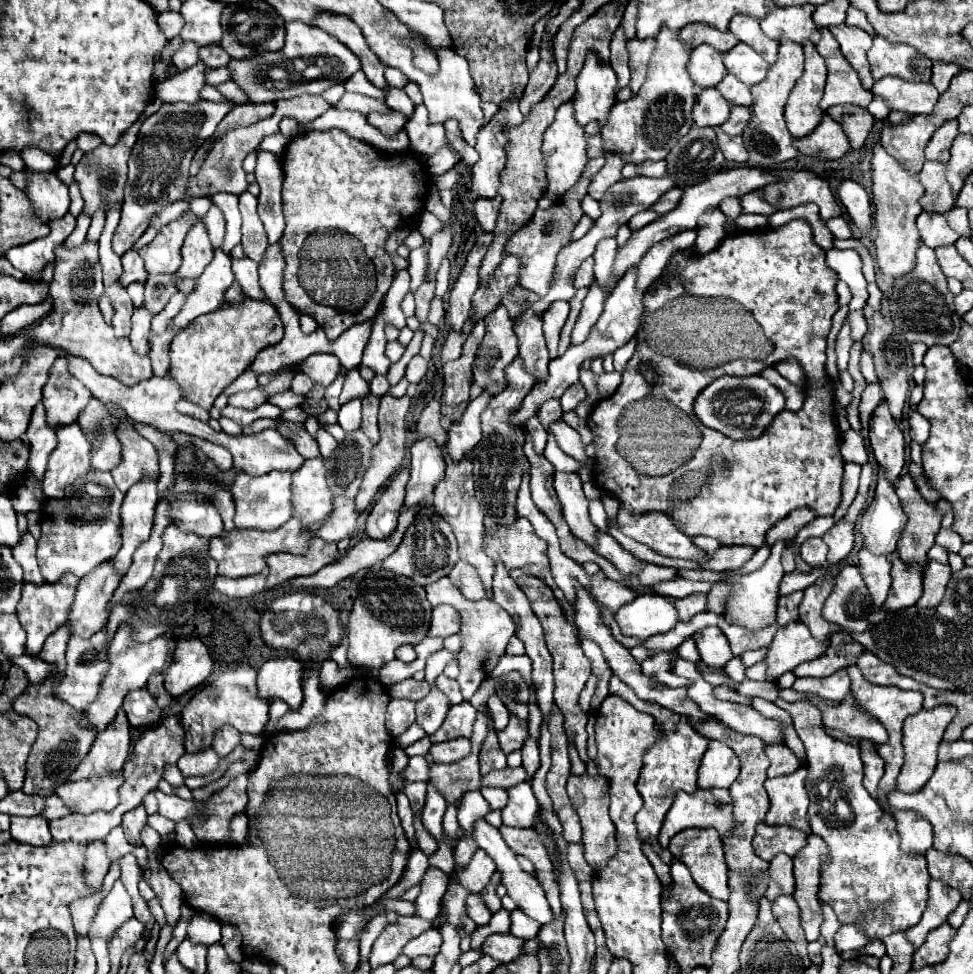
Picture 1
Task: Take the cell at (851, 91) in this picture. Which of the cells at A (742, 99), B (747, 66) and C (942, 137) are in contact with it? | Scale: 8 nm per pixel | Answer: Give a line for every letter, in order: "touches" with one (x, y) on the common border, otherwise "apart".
A: apart
B: apart
C: apart

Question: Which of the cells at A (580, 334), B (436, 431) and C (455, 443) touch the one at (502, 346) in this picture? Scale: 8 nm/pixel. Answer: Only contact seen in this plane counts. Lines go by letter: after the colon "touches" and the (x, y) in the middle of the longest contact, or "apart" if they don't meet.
A: apart
B: apart
C: touches (481, 393)

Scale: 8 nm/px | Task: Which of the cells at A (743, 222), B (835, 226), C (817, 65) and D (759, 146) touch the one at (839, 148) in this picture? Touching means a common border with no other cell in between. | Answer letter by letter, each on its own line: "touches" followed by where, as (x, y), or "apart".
A: apart
B: apart
C: touches (811, 131)
D: touches (796, 147)

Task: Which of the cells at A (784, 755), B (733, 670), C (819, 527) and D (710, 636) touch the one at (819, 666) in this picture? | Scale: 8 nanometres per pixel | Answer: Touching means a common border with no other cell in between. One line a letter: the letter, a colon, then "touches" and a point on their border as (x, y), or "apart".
A: apart
B: apart
C: apart
D: apart

